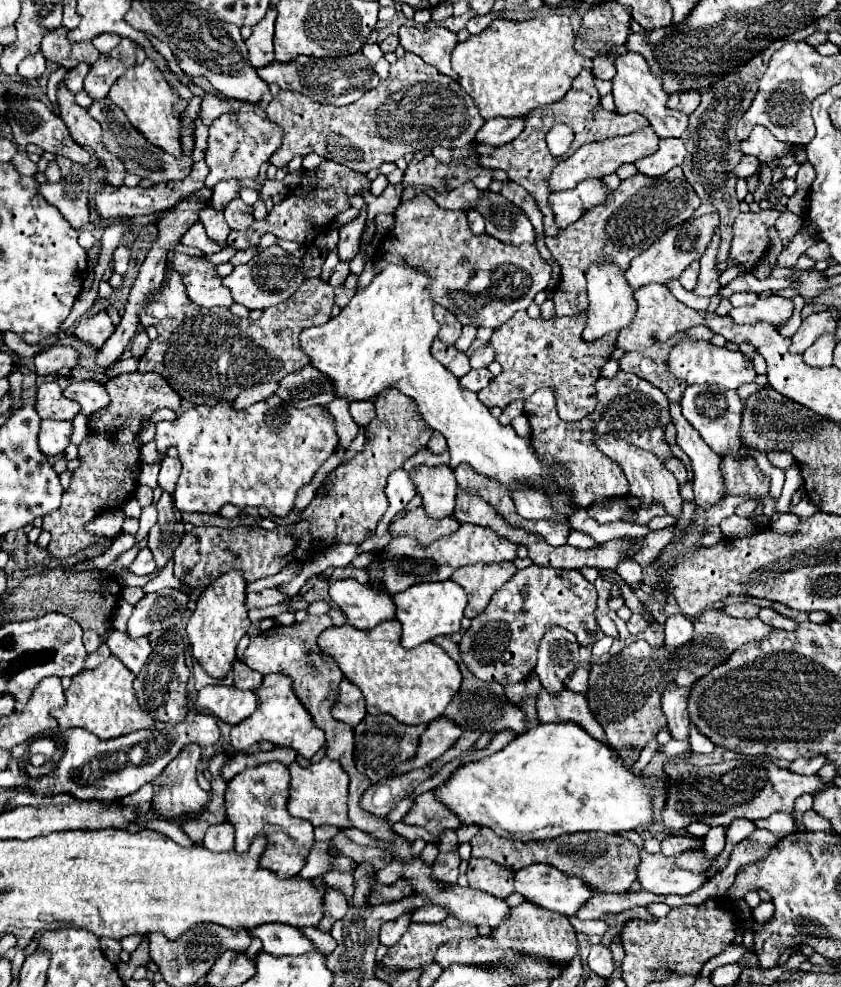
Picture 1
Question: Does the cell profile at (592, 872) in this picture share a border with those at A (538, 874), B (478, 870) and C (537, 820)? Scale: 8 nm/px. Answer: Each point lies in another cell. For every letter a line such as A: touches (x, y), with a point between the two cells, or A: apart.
A: touches (559, 871)
B: touches (494, 861)
C: touches (542, 839)

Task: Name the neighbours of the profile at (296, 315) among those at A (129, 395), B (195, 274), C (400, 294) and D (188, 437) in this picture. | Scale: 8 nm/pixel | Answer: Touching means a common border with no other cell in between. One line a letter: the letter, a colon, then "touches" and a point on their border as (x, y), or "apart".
A: touches (165, 381)
B: touches (191, 299)
C: touches (299, 340)
D: touches (213, 405)

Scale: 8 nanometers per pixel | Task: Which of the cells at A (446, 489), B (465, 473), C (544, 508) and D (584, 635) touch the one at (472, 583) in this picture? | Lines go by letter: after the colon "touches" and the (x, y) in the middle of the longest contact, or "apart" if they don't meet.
A: apart
B: apart
C: apart
D: touches (492, 595)

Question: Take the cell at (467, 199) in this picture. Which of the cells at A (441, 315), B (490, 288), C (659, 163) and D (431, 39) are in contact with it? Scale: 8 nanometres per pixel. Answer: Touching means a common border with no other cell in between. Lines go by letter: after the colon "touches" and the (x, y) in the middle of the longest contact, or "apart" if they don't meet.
A: apart
B: touches (440, 205)
C: apart
D: apart

